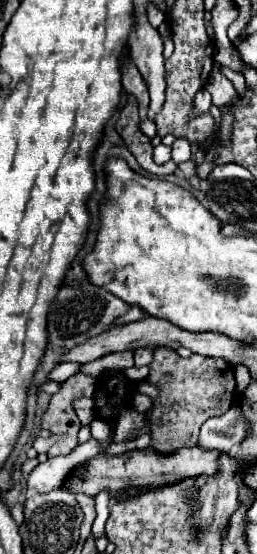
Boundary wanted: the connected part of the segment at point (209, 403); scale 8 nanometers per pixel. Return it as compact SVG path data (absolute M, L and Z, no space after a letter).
M155 348L155 358L151 362L151 374L147 378L149 384L157 386L161 396L153 400L153 410L147 414L151 420L151 446L157 452L175 452L183 446L197 446L199 430L205 420L213 416L223 416L235 402L235 374L233 366L225 364L221 358L207 358L199 354L191 354L189 358L181 358L171 348Z

